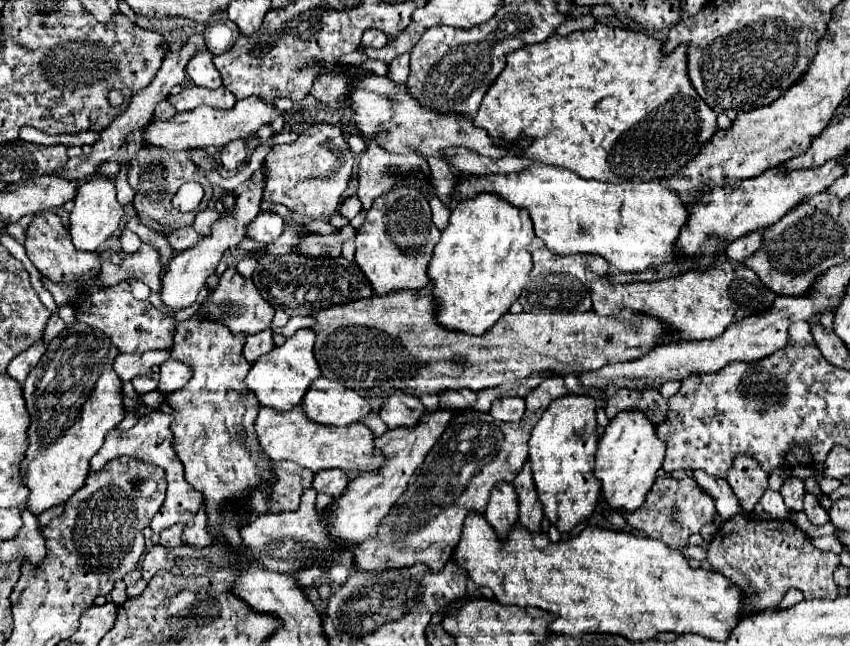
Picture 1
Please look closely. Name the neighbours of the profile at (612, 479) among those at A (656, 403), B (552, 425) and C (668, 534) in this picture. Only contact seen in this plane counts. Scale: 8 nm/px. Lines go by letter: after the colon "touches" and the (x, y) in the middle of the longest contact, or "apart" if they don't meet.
A: touches (636, 409)
B: touches (594, 464)
C: touches (642, 502)

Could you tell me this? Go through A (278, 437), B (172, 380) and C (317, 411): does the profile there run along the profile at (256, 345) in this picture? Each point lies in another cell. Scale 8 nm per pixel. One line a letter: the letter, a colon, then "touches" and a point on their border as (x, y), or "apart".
A: apart
B: apart
C: apart

